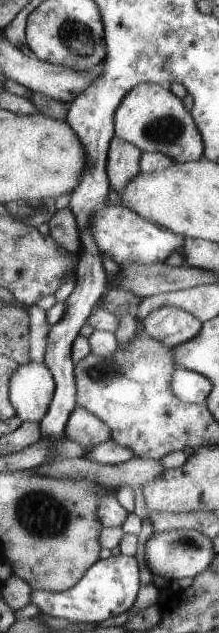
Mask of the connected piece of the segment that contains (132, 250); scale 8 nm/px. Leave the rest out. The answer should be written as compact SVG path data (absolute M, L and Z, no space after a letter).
M122 204L101 207L93 217L93 235L101 255L111 258L117 265L139 265L145 267L151 264L165 263L173 252L182 253L187 238L179 237L168 228L145 219L143 215L131 211Z

